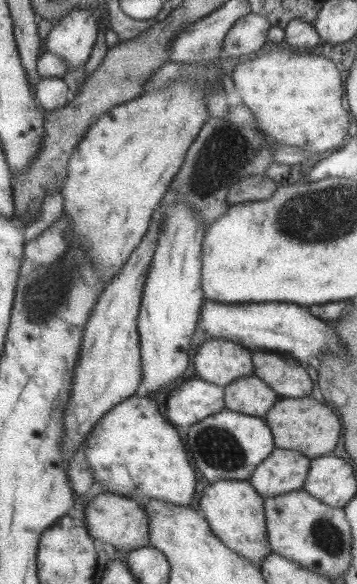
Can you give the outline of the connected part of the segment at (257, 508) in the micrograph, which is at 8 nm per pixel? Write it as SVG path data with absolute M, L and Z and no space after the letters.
M221 479L209 483L201 492L199 507L211 532L230 551L257 565L269 556L271 552L264 518L264 499L247 480Z

